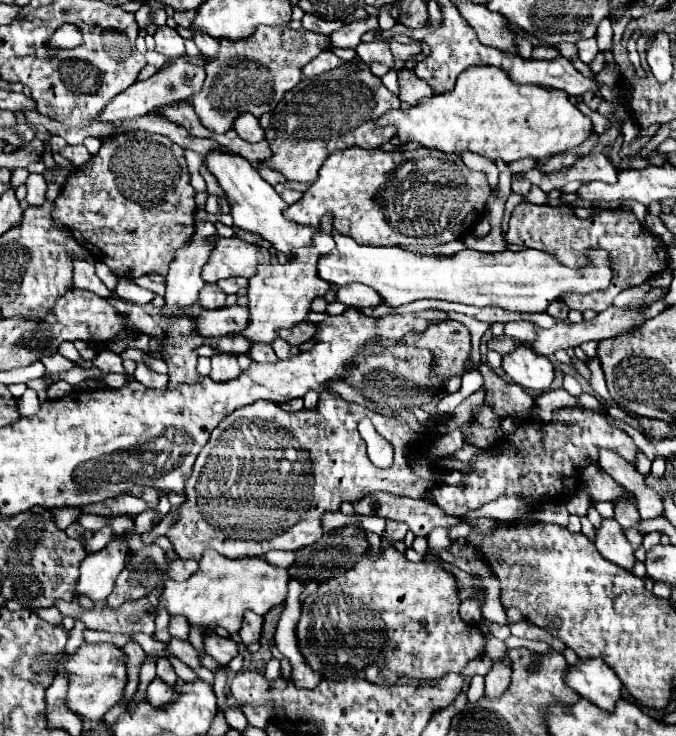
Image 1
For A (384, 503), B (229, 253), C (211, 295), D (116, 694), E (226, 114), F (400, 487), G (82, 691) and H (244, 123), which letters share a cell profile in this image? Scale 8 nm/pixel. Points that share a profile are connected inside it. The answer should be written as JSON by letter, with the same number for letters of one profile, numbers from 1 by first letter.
{"A":1,"B":2,"C":3,"D":4,"E":5,"F":6,"G":4,"H":7}

